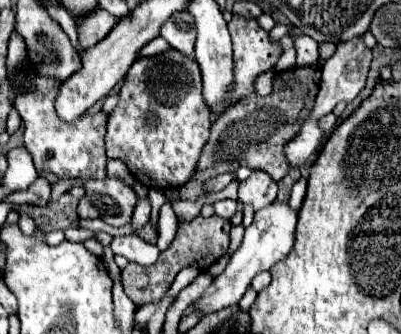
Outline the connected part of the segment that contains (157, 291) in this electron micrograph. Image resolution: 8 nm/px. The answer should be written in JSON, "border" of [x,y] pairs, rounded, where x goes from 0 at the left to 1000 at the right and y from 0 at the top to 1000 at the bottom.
{"border":[[[544,644],[529,650],[489,650],[474,668],[449,668],[444,674],[444,698],[429,722],[429,734],[399,757],[394,781],[374,799],[354,799],[339,787],[319,787],[304,805],[304,847],[309,865],[319,877],[319,889],[339,907],[394,907],[394,895],[404,895],[404,883],[414,883],[414,871],[424,865],[424,853],[434,847],[434,829],[444,823],[449,805],[469,799],[469,793],[494,793],[504,811],[514,811],[529,787],[539,787],[574,734],[574,668]]]}

